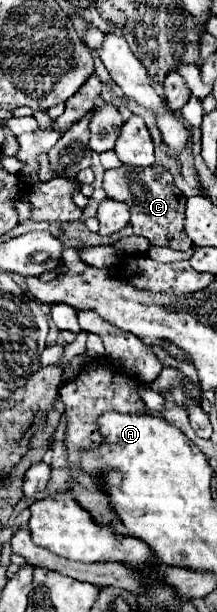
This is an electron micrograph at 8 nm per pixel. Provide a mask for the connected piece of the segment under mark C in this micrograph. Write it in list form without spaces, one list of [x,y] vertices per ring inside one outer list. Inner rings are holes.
[[[122,166],[116,170],[108,170],[104,174],[104,190],[112,200],[132,206],[130,224],[136,236],[144,236],[154,246],[170,246],[182,252],[192,248],[192,240],[186,236],[186,230],[184,230],[186,198],[176,188],[172,174],[164,166],[148,166],[148,168]]]

